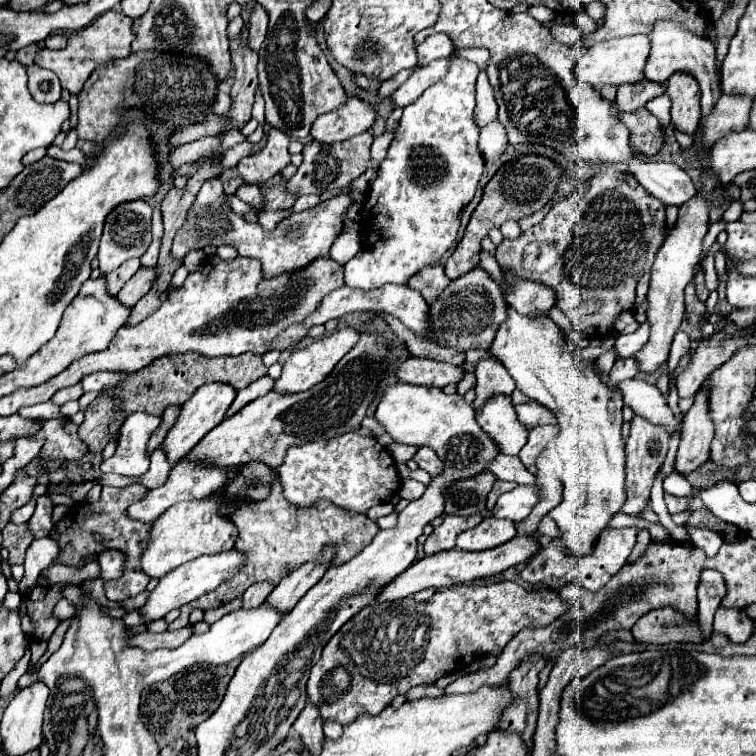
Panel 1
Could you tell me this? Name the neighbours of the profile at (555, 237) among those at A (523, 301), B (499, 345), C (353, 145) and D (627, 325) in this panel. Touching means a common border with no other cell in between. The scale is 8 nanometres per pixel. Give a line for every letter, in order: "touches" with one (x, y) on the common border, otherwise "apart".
A: touches (534, 281)
B: touches (602, 337)
C: apart
D: touches (619, 315)

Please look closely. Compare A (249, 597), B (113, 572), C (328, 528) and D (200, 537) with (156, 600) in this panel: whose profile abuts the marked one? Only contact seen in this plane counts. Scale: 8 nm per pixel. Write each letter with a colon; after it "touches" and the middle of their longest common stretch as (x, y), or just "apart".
A: apart
B: apart
C: touches (224, 581)
D: touches (196, 557)

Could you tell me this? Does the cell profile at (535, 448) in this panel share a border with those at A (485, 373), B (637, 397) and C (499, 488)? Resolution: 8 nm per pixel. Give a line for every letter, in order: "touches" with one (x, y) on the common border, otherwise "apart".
A: apart
B: apart
C: apart

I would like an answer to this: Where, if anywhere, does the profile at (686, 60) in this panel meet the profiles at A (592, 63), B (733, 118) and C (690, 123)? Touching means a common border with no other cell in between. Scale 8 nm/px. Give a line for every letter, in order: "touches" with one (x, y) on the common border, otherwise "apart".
A: touches (648, 57)
B: touches (713, 108)
C: touches (697, 85)

